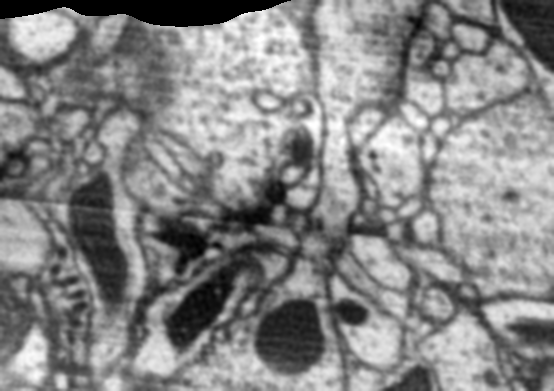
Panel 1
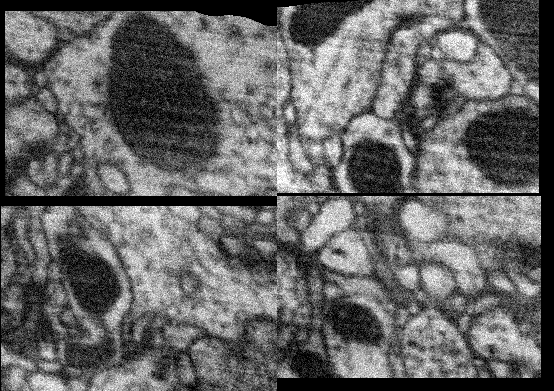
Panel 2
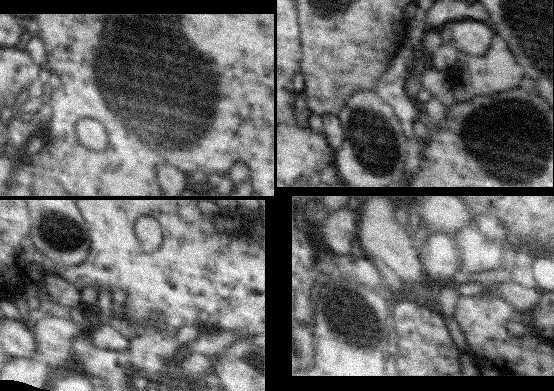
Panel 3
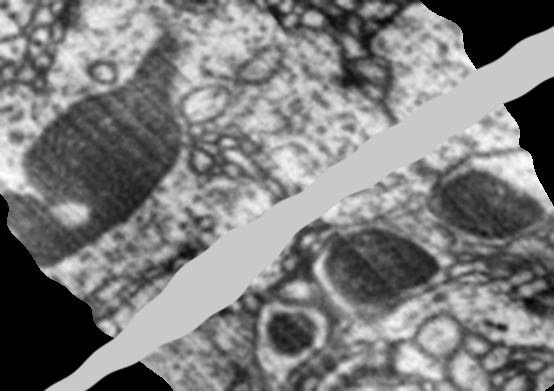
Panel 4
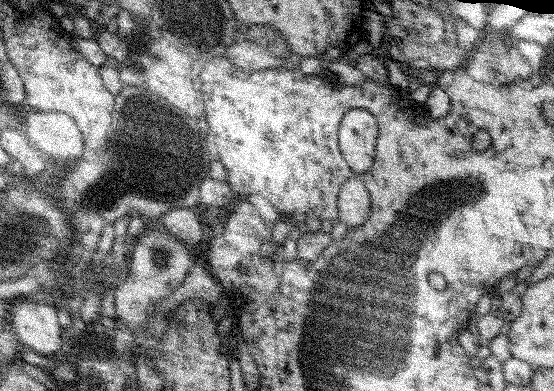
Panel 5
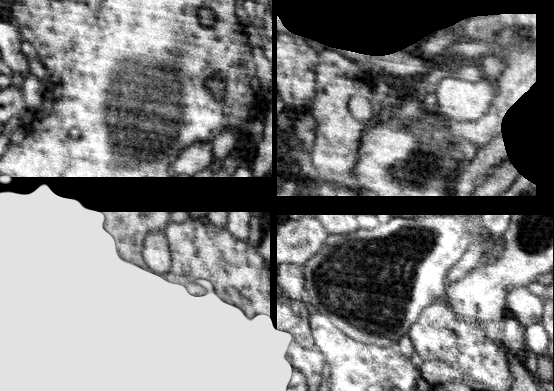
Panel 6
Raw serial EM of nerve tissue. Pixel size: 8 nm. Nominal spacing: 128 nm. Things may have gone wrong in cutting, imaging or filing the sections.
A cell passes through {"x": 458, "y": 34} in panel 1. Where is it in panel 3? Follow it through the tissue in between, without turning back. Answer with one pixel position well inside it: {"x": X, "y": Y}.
{"x": 473, "y": 37}

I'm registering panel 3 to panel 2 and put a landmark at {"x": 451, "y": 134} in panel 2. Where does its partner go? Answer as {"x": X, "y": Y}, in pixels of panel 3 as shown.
{"x": 450, "y": 123}

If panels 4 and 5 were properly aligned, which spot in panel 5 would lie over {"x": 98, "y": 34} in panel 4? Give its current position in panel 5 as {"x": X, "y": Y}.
{"x": 474, "y": 260}

